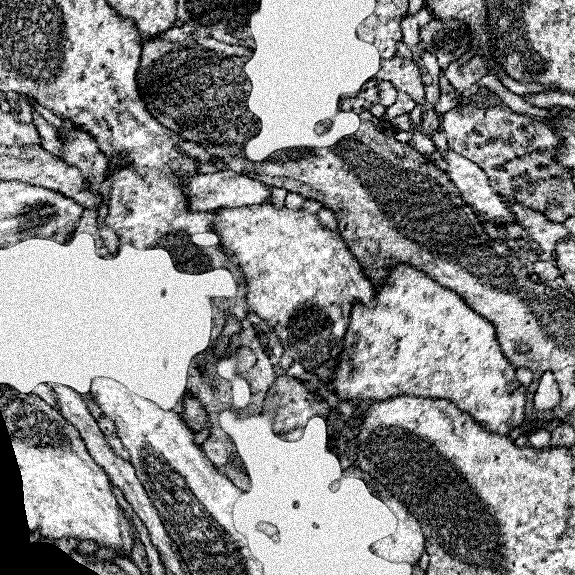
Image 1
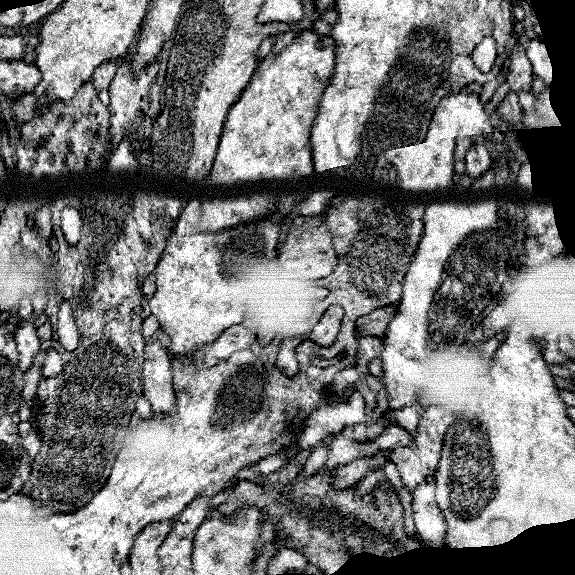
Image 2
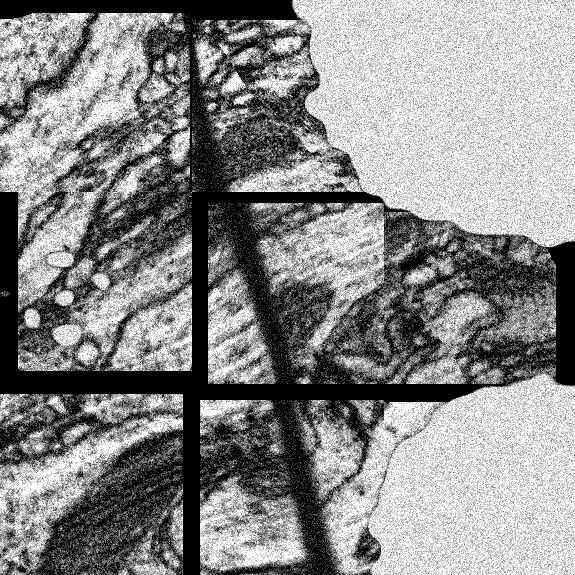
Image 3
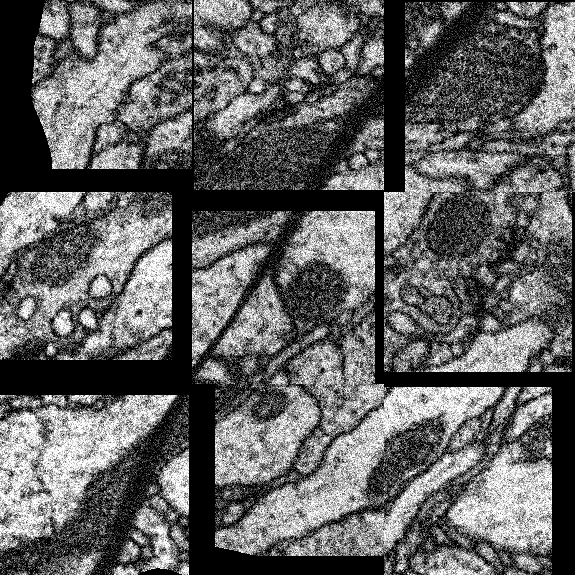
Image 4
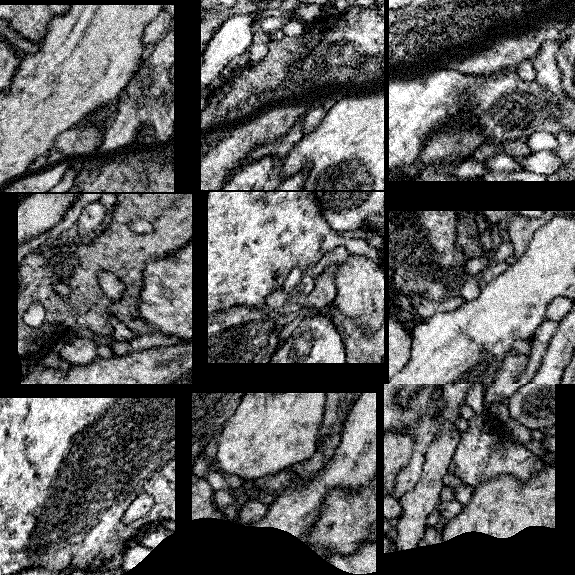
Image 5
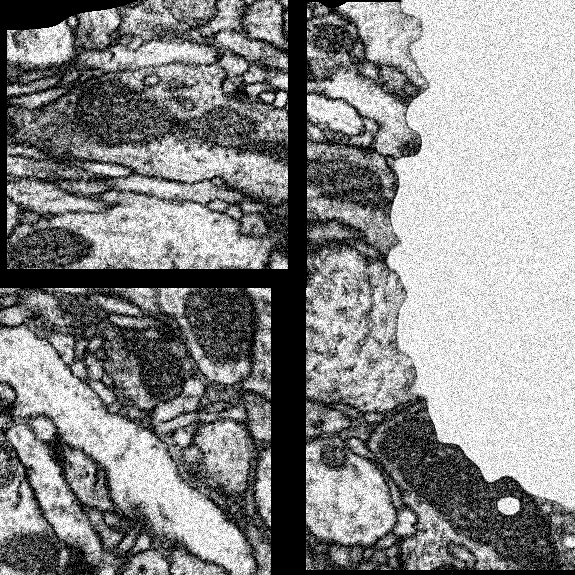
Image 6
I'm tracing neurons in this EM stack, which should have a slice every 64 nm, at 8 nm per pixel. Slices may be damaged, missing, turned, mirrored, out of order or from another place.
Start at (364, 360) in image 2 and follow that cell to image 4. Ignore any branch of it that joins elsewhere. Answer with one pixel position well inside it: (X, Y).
(441, 352)

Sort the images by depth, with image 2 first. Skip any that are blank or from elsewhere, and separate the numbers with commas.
2, 1, 4, 3, 5, 6

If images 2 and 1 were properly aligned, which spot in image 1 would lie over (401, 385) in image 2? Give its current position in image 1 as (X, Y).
(126, 407)

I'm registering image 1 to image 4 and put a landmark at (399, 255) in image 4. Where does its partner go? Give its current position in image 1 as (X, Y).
(235, 306)

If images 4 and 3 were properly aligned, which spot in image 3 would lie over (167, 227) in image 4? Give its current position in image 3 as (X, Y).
(164, 279)

